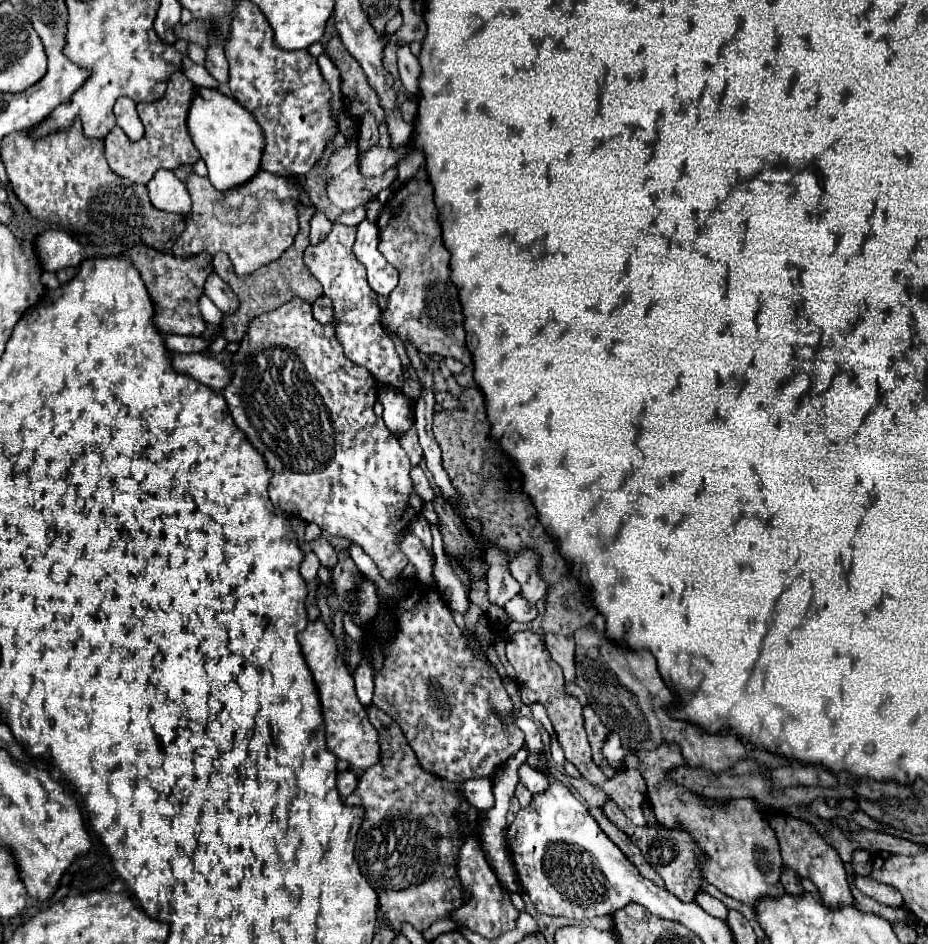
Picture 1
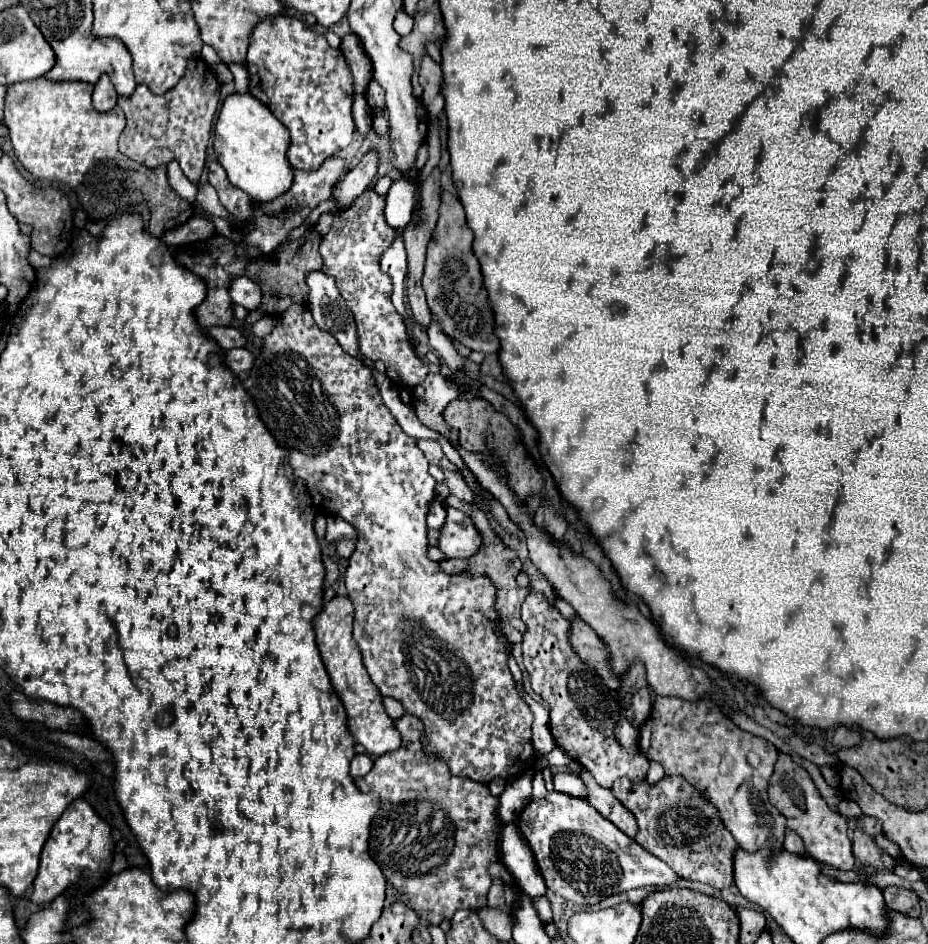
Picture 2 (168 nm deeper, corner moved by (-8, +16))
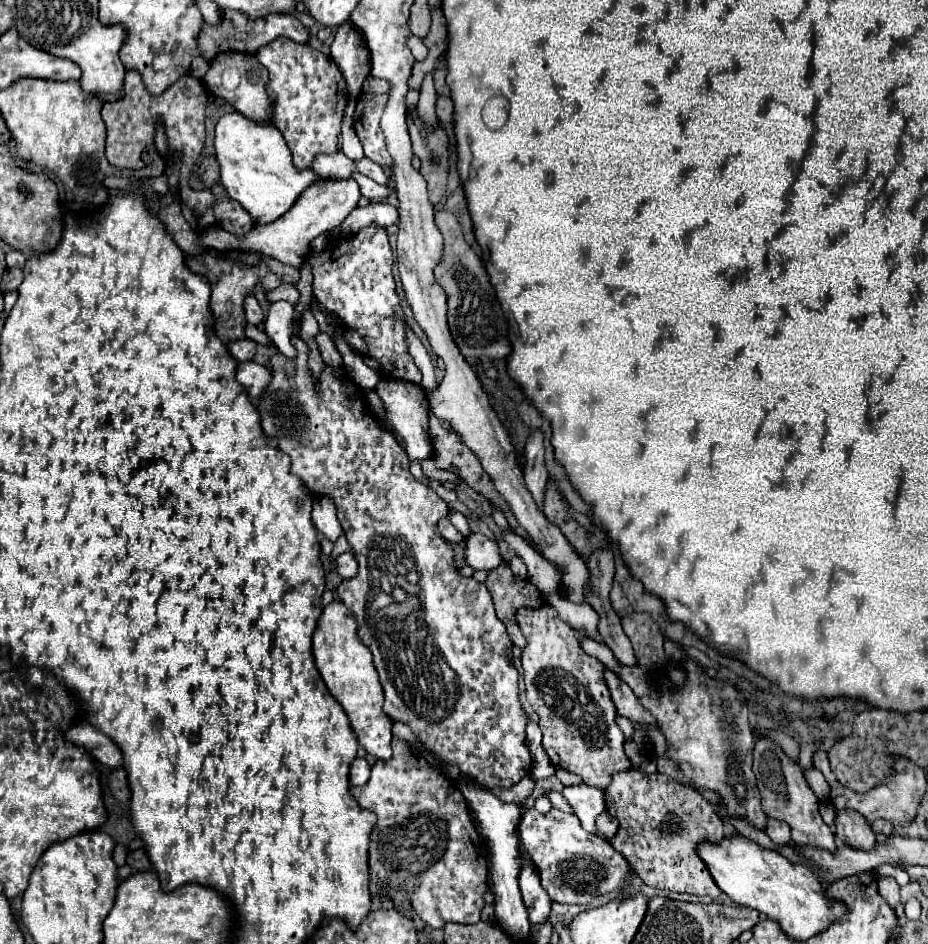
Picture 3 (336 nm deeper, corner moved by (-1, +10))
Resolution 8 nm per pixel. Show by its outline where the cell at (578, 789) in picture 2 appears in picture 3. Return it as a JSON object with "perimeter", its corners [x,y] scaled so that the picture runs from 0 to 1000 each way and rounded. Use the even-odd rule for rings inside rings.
{"perimeter":[[[624,831],[624,833],[609,833],[605,841],[613,850],[613,854],[617,856],[617,862],[626,869],[626,875],[633,881],[643,883],[641,867],[652,858],[650,837],[645,837],[641,833]]]}

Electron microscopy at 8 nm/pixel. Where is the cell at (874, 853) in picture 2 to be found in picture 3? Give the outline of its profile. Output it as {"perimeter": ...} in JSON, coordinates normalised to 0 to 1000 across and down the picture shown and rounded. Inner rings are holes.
{"perimeter":[[[902,860],[900,886],[906,896],[917,896],[921,900],[939,900],[943,896],[943,883],[936,871],[923,860]]]}

